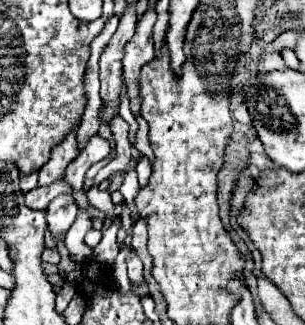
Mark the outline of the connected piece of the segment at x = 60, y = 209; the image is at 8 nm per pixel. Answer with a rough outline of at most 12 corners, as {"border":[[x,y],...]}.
{"border":[[71,196],[55,198],[47,208],[49,232],[65,238],[77,216]]}

